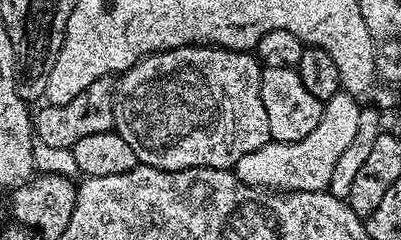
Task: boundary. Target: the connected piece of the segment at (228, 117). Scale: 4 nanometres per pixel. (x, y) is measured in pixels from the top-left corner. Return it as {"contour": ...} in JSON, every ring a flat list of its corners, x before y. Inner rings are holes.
{"contour":[[188,44,143,56,115,84,113,128,135,150,138,165,178,172,188,168,236,169,243,154,270,143,261,93,262,63,252,51,232,52,211,44]]}

